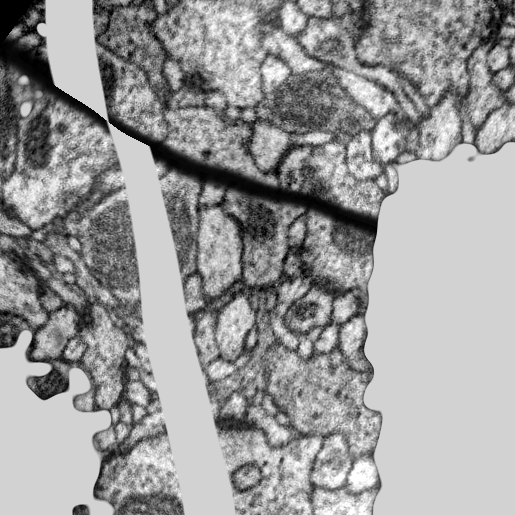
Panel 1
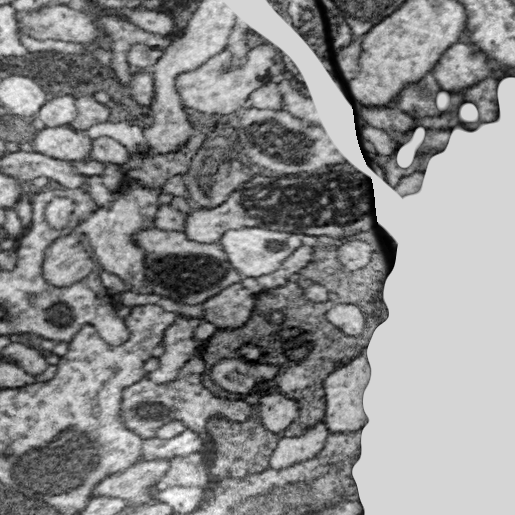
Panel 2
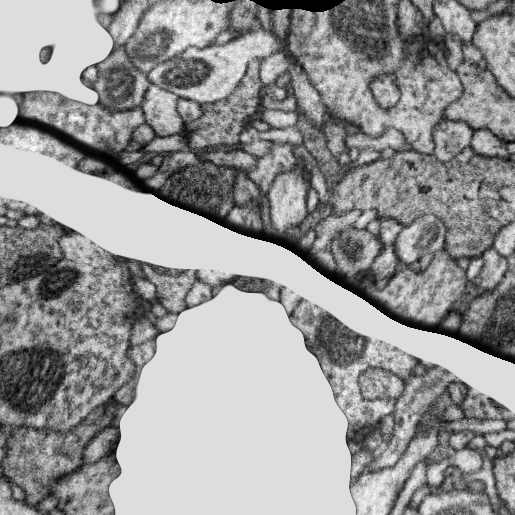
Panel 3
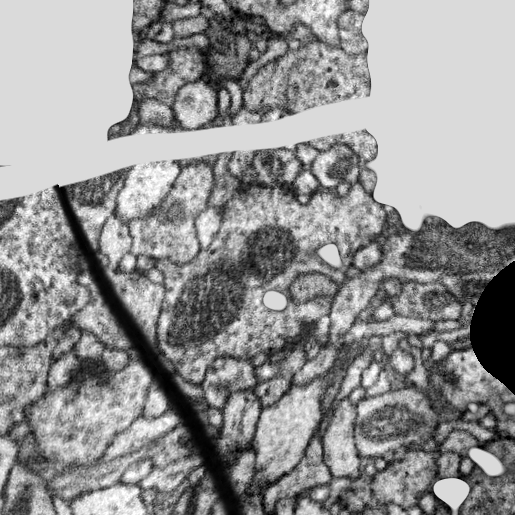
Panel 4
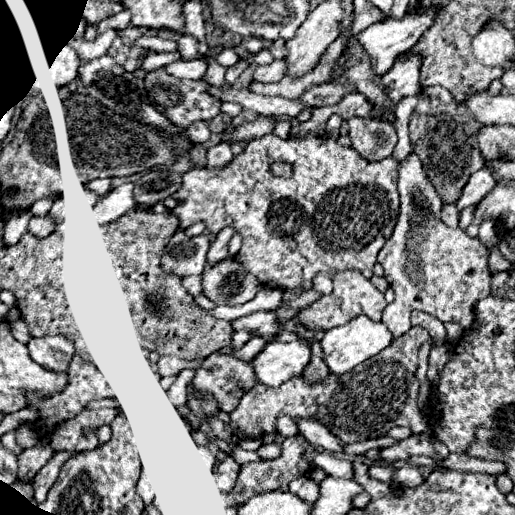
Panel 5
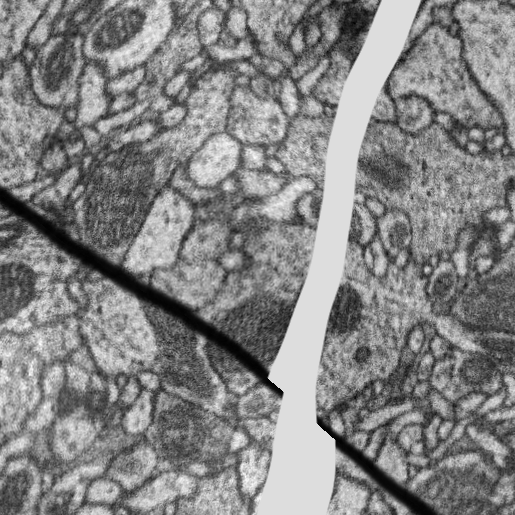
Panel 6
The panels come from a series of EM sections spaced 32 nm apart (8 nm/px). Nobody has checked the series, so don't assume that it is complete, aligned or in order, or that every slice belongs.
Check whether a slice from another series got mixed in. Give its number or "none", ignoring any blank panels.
2

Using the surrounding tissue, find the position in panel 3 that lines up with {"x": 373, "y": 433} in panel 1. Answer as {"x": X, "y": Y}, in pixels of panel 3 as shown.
{"x": 472, "y": 173}

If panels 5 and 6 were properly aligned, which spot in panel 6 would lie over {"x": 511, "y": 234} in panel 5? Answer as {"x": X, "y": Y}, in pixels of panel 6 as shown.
{"x": 85, "y": 391}

